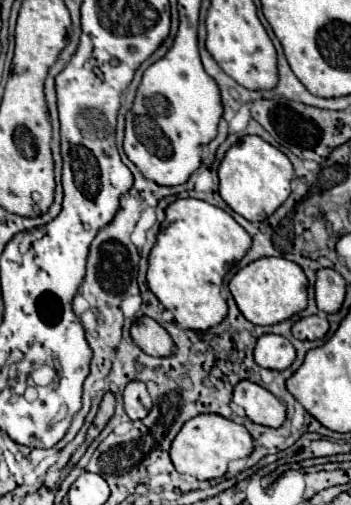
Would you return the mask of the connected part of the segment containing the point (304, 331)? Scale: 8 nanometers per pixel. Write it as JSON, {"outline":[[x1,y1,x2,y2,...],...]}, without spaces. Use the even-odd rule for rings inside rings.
{"outline":[[324,313,304,317,292,325,292,335,302,341,304,339,310,339,310,341,322,339,326,333,328,333,328,319]]}

